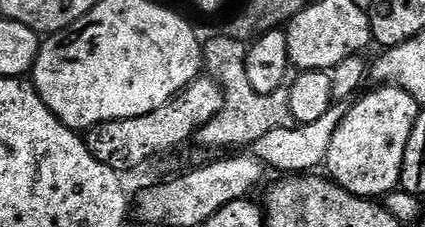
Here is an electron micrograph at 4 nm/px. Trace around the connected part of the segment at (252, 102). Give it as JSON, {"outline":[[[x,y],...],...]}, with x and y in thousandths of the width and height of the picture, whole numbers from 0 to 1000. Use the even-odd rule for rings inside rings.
{"outline":[[[511,145],[508,159],[478,185],[478,273],[487,300],[492,291],[499,304],[513,304],[508,339],[525,383],[527,427],[522,485],[464,586],[464,630],[494,648],[522,643],[569,656],[588,648],[633,577],[687,568],[694,551],[682,480],[678,392],[656,392],[654,405],[635,414],[598,401],[598,383],[588,370],[588,339],[579,326],[576,269],[581,256],[581,194],[565,176],[541,172],[525,145]]]}

